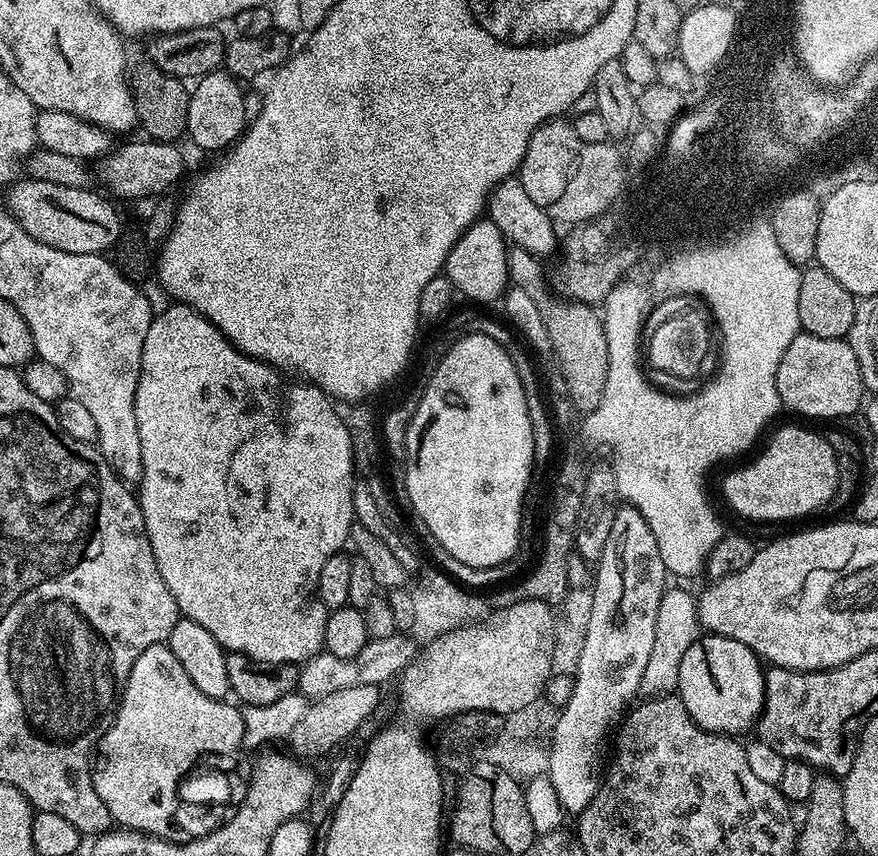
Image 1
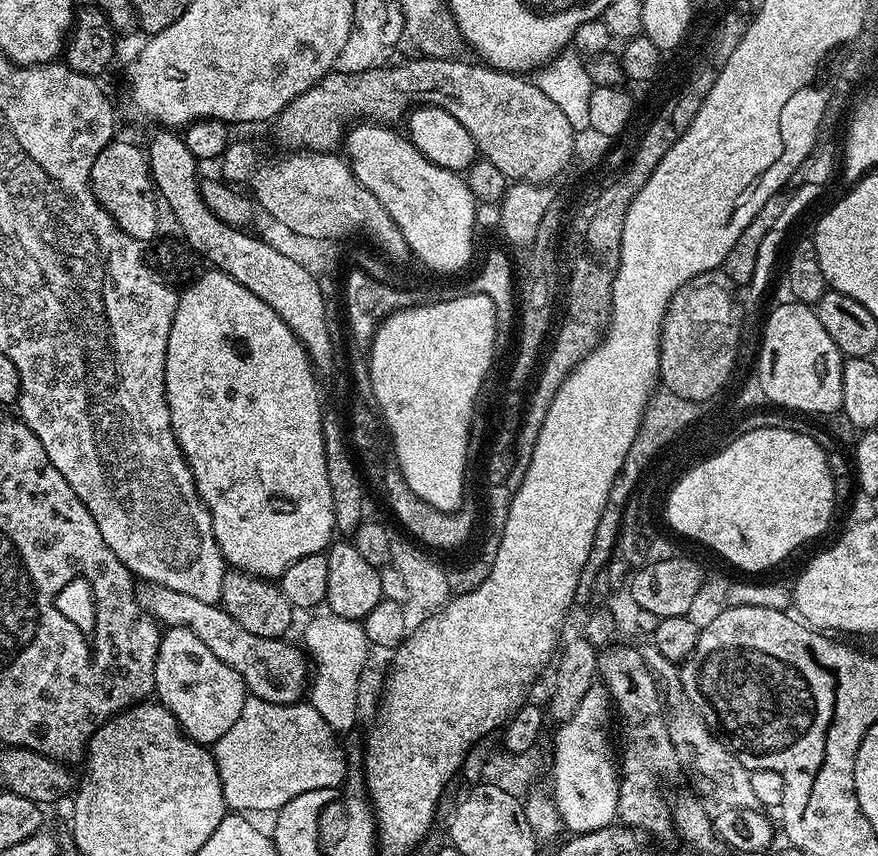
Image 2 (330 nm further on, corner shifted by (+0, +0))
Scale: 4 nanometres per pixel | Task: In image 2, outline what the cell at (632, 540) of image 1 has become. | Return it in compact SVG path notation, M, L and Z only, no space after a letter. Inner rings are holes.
M596 682L586 690L577 709L557 728L552 740L550 795L556 801L563 827L572 834L610 827L617 819L620 773L618 756L612 753L608 737L608 731L614 728L614 705L603 683Z

